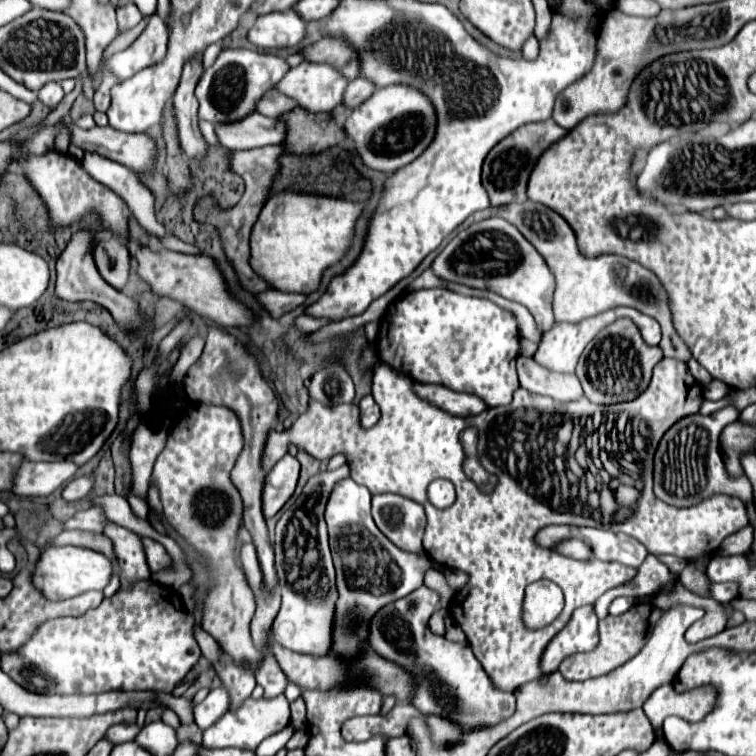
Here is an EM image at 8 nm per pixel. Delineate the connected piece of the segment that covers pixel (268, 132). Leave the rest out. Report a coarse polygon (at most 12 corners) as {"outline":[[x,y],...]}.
{"outline":[[261,113],[241,125],[217,125],[231,151],[281,145],[287,123]]}

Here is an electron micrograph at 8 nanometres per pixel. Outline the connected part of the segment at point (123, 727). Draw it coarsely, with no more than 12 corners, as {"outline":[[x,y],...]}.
{"outline":[[119,723],[107,731],[105,739],[117,743],[133,741],[141,727]]}

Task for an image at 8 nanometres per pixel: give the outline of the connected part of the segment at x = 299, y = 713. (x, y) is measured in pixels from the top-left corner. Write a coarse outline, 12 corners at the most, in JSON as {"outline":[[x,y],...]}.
{"outline":[[299,697],[291,703],[291,725],[303,727],[305,701]]}

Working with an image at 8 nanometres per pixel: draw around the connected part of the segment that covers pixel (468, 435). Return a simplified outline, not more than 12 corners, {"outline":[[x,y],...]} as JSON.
{"outline":[[475,427],[465,429],[461,435],[467,455],[475,453],[477,431]]}

